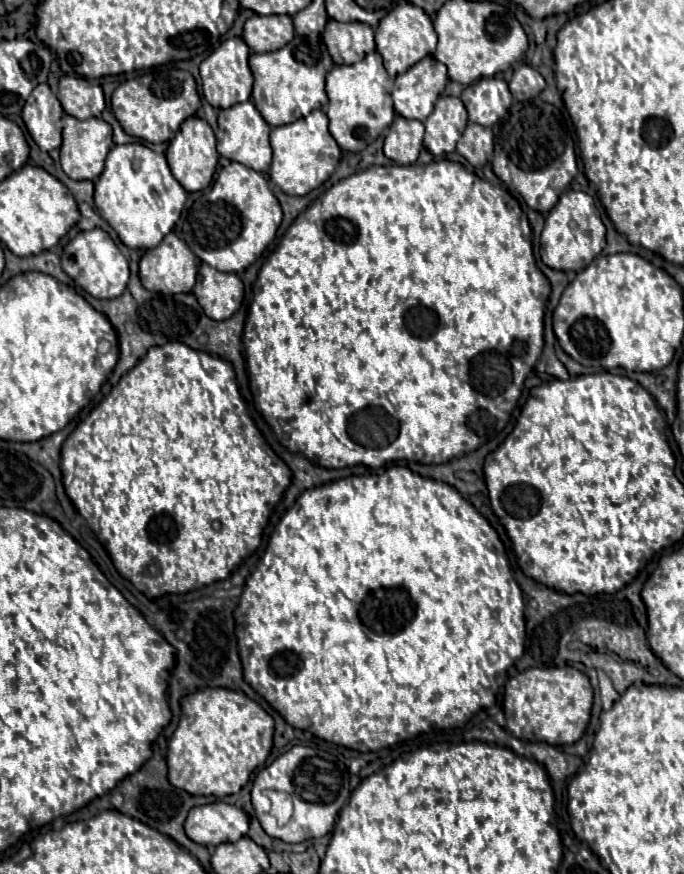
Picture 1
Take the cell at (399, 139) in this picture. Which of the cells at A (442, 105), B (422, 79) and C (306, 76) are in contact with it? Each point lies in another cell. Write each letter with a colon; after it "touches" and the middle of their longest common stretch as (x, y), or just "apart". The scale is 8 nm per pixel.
A: touches (424, 135)
B: touches (409, 118)
C: apart

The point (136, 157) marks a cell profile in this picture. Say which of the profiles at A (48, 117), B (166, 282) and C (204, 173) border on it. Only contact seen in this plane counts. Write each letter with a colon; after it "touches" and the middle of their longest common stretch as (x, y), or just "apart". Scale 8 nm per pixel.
A: apart
B: touches (158, 243)
C: touches (174, 175)

